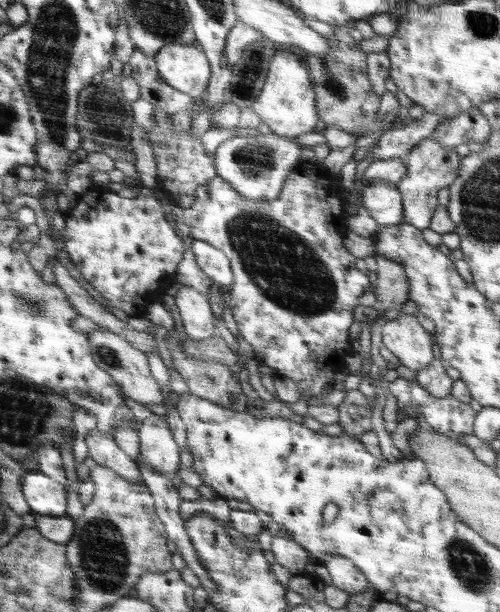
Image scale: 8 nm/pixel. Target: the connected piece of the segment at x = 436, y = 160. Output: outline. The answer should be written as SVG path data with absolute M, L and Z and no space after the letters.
M424 138L415 148L402 158L406 164L406 175L398 182L396 187L402 196L404 208L402 222L411 224L423 230L429 228L433 213L439 206L437 192L447 188L457 176L457 169L462 156L453 151L453 148L441 146L434 138Z

